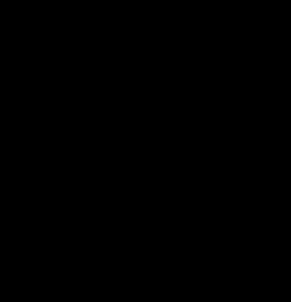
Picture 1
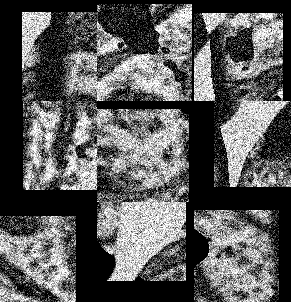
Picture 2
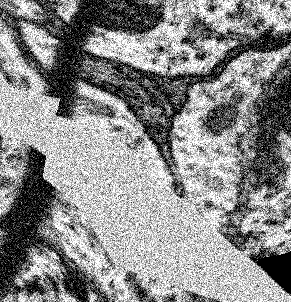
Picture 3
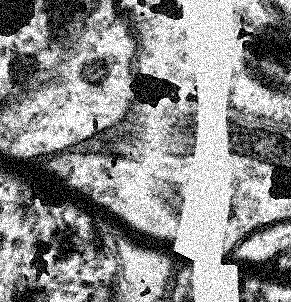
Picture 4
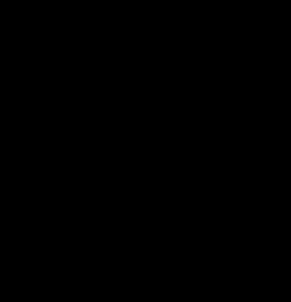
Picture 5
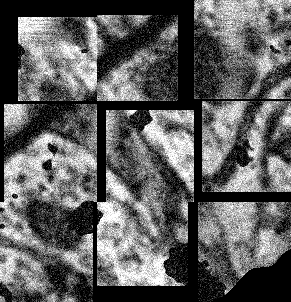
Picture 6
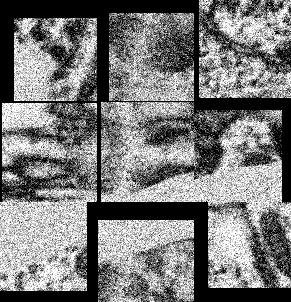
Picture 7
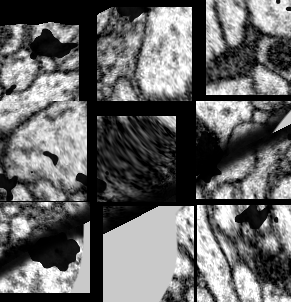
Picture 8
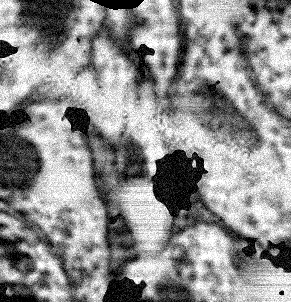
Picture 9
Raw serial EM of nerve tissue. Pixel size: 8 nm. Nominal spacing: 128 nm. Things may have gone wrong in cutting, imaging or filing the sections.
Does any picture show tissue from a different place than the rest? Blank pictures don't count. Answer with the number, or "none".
8

